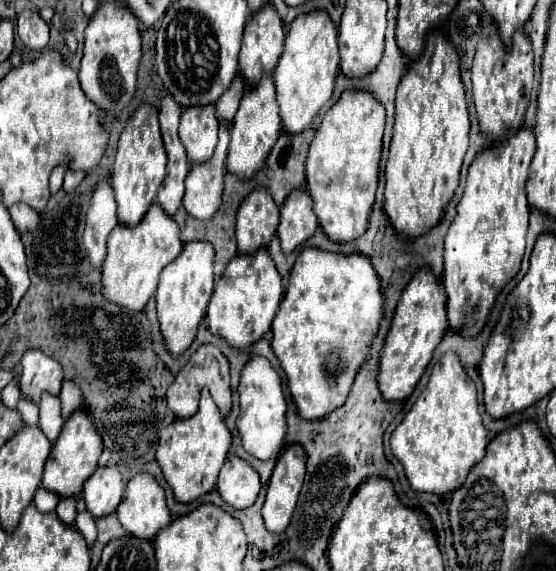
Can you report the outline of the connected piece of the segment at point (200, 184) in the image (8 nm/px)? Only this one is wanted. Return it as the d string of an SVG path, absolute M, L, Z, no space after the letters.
M220 120L220 140L208 162L192 164L186 176L184 208L196 220L212 220L222 206L224 172L230 144L230 124Z

